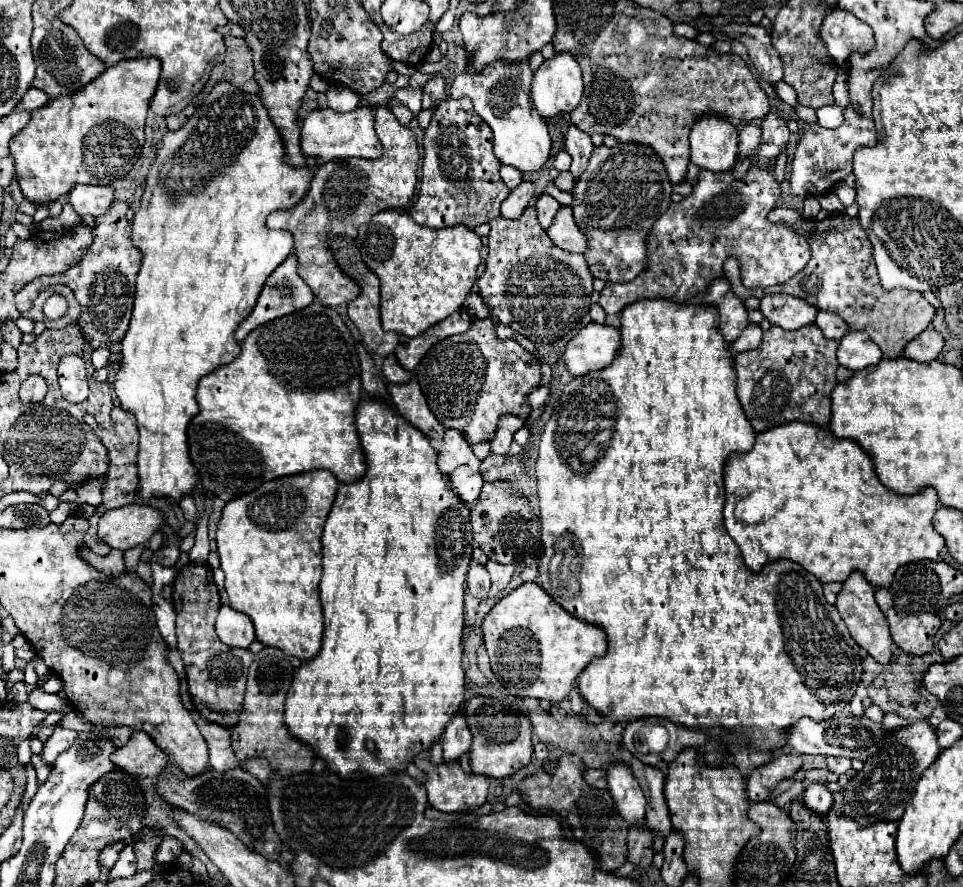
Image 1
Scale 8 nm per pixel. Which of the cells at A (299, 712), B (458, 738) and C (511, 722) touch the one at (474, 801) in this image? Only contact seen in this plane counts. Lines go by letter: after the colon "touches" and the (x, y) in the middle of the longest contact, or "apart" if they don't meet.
A: touches (419, 754)
B: touches (450, 761)
C: touches (481, 774)

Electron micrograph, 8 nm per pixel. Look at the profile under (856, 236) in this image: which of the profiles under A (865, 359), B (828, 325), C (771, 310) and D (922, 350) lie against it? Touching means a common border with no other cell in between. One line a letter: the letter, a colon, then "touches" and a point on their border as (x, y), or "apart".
A: touches (871, 339)
B: touches (837, 315)
C: touches (792, 295)
D: touches (913, 339)

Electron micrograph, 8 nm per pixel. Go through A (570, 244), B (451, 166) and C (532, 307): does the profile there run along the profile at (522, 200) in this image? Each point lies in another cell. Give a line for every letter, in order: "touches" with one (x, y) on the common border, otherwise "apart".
A: apart
B: touches (502, 201)
C: touches (514, 219)

